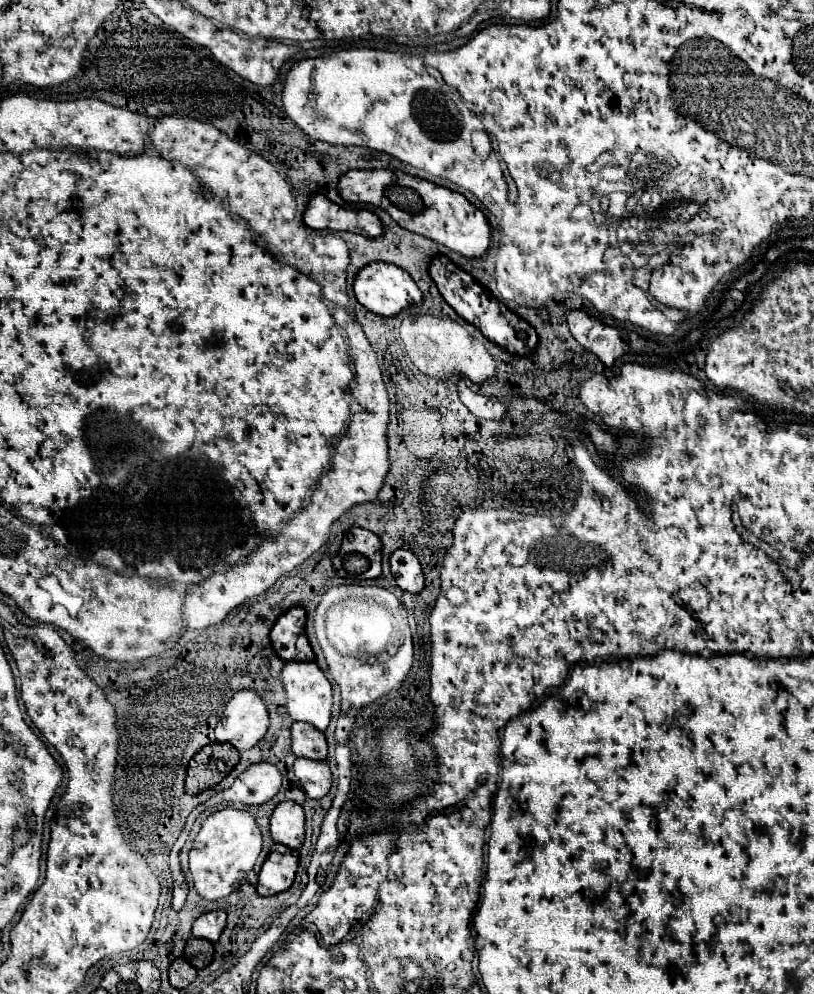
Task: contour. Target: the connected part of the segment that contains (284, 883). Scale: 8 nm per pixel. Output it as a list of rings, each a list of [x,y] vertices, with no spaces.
[[[274,844],[266,862],[262,864],[262,870],[260,870],[258,894],[274,896],[278,892],[288,890],[294,882],[296,868],[298,868],[296,850],[284,846],[284,844]]]

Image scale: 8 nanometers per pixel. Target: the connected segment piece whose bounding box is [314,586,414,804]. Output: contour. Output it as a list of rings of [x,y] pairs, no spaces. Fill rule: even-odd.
[[[338,586],[338,588],[330,588],[318,608],[316,608],[316,616],[314,616],[314,628],[318,634],[318,642],[324,650],[324,656],[328,660],[328,668],[332,678],[338,682],[340,692],[342,692],[342,716],[338,720],[336,726],[336,760],[338,760],[338,792],[334,796],[332,804],[344,804],[346,794],[350,790],[350,748],[348,748],[348,736],[352,732],[354,726],[354,718],[356,714],[372,704],[374,700],[378,700],[380,696],[396,690],[402,686],[404,678],[408,676],[410,668],[412,668],[412,660],[414,660],[414,652],[412,652],[412,634],[410,634],[410,626],[408,626],[408,616],[406,610],[400,606],[398,598],[378,586]],[[338,600],[370,600],[370,604],[378,604],[378,608],[386,608],[386,612],[390,612],[390,636],[394,636],[394,640],[398,640],[398,648],[394,648],[394,656],[386,656],[386,660],[374,660],[374,664],[370,664],[370,660],[362,660],[362,656],[350,654],[350,656],[342,656],[340,650],[330,644],[330,636],[326,636],[326,612],[330,612],[330,608],[334,608],[334,604],[338,604]]]

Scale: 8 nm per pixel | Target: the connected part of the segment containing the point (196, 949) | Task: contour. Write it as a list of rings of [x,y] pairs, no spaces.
[[[190,938],[186,942],[186,948],[184,948],[184,958],[194,966],[194,968],[204,968],[212,962],[212,954],[214,954],[214,948],[210,942],[206,940],[200,940],[200,938]]]

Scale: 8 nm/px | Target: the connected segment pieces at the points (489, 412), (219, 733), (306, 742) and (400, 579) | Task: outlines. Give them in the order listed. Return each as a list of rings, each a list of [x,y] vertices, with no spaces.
[[[464,378],[458,380],[458,396],[464,402],[464,406],[478,418],[492,418],[498,420],[506,414],[506,404],[498,398],[486,398],[478,392],[474,392]]]
[[[240,690],[226,704],[216,724],[216,740],[230,742],[238,752],[258,744],[268,730],[268,710],[254,690]]]
[[[294,722],[292,724],[292,750],[296,756],[310,760],[326,760],[328,746],[324,732],[318,732],[312,724]]]
[[[396,550],[390,556],[390,568],[396,584],[410,594],[418,594],[424,588],[424,576],[422,576],[422,566],[418,558],[410,550]]]

